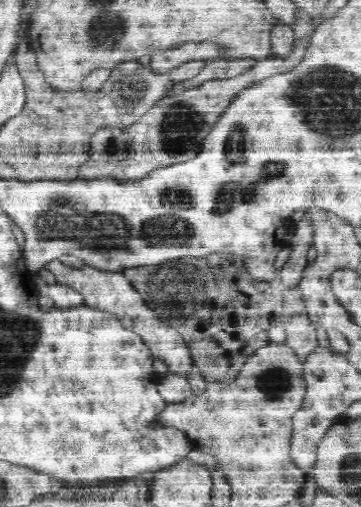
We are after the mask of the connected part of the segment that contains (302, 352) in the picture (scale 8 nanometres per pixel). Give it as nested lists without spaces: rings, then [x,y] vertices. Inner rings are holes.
[[[304,315],[290,316],[287,320],[282,321],[282,326],[286,331],[285,344],[291,347],[298,359],[304,363],[310,353],[313,353],[318,347],[318,337],[315,329]]]

